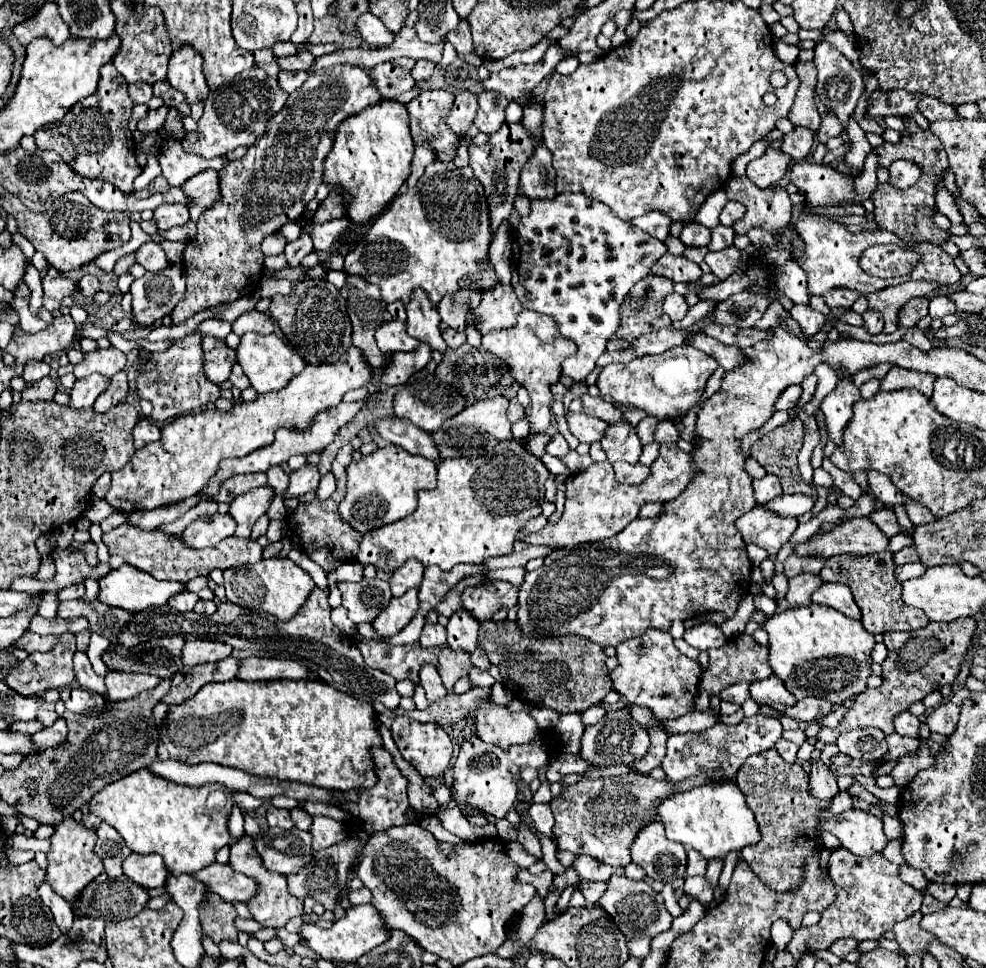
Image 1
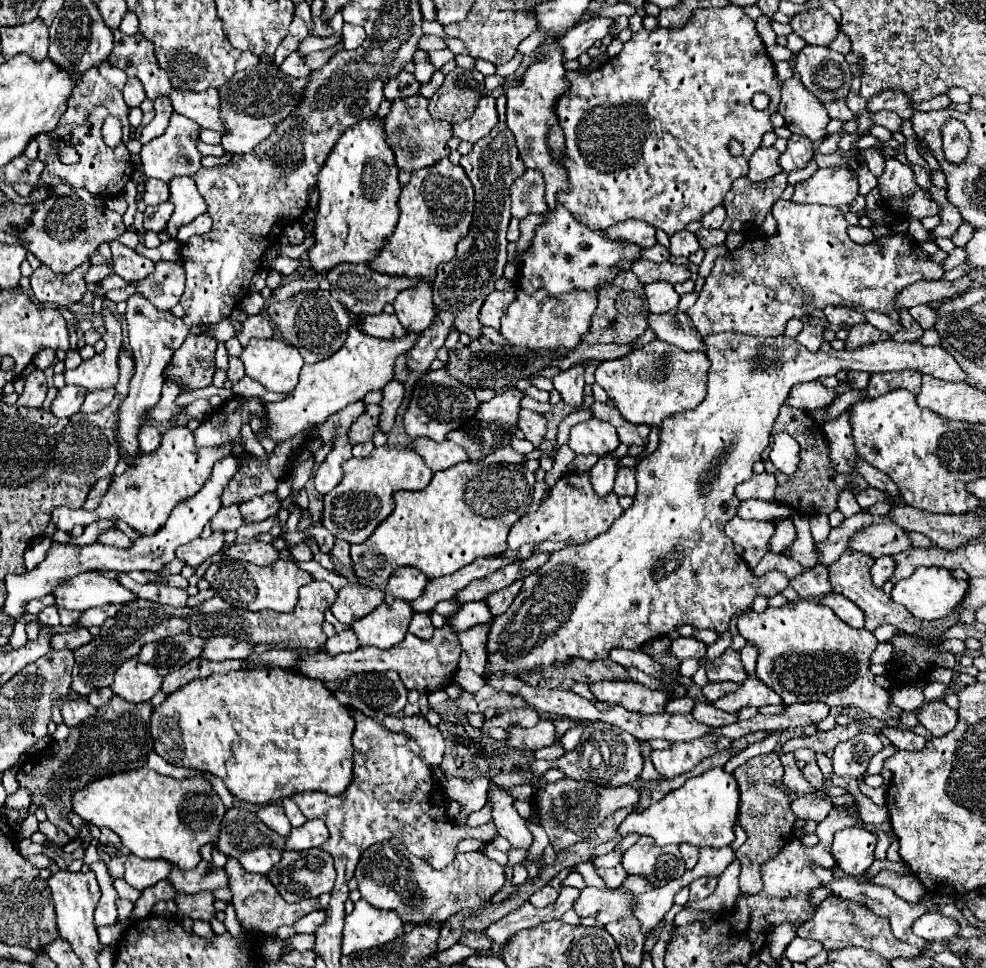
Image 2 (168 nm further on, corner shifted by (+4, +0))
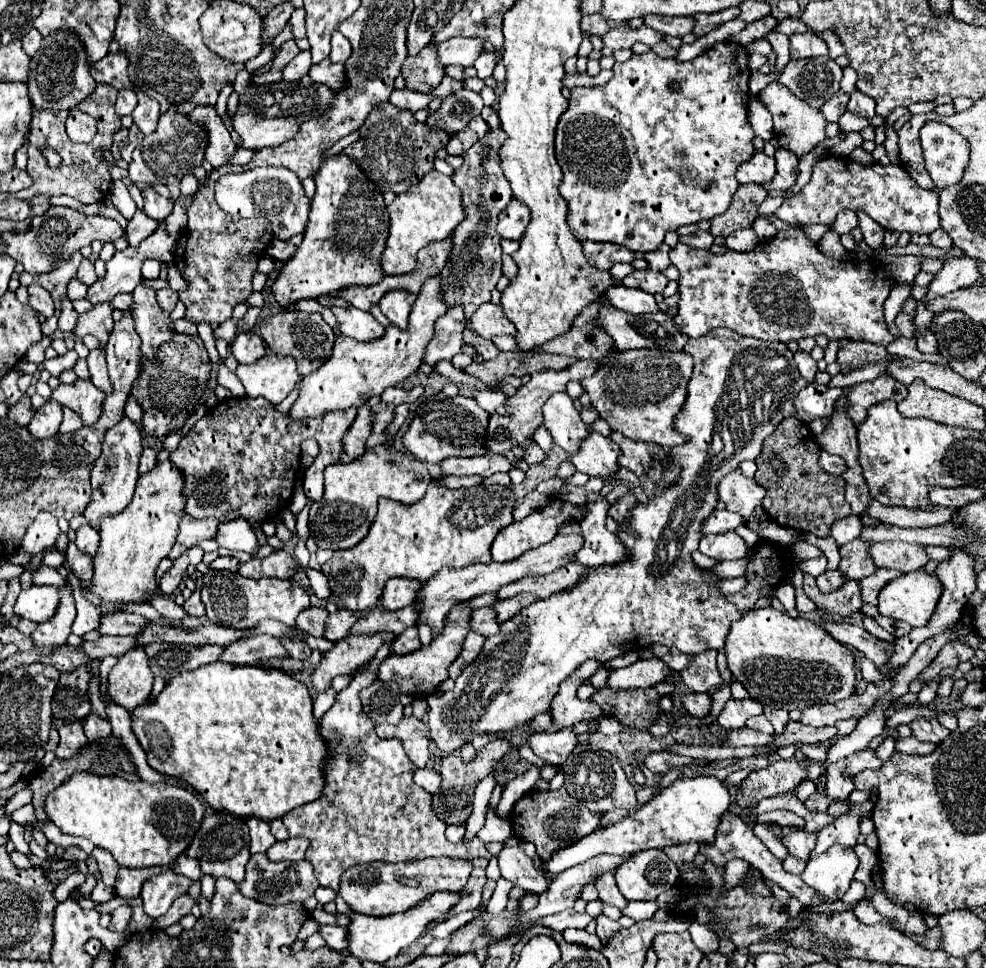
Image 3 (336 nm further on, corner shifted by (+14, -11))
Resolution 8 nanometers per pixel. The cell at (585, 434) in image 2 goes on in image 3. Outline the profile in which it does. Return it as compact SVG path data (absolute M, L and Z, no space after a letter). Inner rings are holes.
M592 432L582 442L580 452L570 456L570 460L580 472L602 478L604 484L618 484L618 480L614 478L616 472L620 470L618 456L620 456L620 448L616 442L612 442L610 438L604 438L598 432Z

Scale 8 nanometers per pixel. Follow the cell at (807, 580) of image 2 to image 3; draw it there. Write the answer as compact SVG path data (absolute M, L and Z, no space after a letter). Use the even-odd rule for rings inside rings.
M826 570L824 574L820 574L816 578L816 586L822 590L822 592L834 592L838 590L840 586L844 586L848 578L840 572L840 570Z

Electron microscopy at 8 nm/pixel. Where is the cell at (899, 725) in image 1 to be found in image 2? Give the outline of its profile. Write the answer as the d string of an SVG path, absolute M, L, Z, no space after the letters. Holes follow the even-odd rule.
M798 599L794 603L786 603L778 609L766 609L764 613L754 613L748 609L738 619L740 635L758 645L758 659L756 659L756 675L764 681L772 691L776 691L786 705L792 703L806 703L806 701L824 701L830 707L854 707L870 717L876 717L884 723L892 721L890 711L890 693L888 689L880 687L874 681L870 671L870 653L876 649L876 637L866 629L854 629L840 621L836 613L828 607L822 607L816 601Z

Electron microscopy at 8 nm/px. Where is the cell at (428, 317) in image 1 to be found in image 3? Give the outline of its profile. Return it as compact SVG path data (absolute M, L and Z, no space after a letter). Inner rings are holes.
M390 290L382 296L380 308L384 316L398 328L406 328L408 316L412 310L412 304L416 300L416 294L406 292L406 290Z

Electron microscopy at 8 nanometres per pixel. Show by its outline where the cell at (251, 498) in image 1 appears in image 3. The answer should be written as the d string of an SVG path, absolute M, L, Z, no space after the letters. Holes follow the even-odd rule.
M184 516L178 528L178 544L184 544L186 548L198 544L200 540L206 538L214 538L214 532L218 532L218 520L214 518L206 518L206 520L194 520L190 516Z

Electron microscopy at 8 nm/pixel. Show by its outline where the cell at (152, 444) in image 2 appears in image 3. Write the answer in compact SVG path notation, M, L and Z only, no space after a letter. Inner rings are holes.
M144 448L142 458L140 458L140 468L138 468L138 472L140 472L140 474L146 474L146 472L150 472L154 466L156 466L156 452L150 450L150 448Z

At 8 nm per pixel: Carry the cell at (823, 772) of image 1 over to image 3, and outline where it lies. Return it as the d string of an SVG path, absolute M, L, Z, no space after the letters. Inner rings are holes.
M800 828L798 832L788 834L788 836L782 840L782 844L786 846L786 850L788 850L790 856L796 856L796 858L808 862L808 860L810 860L810 852L812 852L814 846L816 846L816 836L810 836L804 828Z

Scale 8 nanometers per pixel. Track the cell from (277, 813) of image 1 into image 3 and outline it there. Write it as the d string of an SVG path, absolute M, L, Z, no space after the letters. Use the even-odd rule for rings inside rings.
M250 818L248 820L250 828L250 854L264 854L270 844L276 842L276 838L270 834L270 826L262 818Z

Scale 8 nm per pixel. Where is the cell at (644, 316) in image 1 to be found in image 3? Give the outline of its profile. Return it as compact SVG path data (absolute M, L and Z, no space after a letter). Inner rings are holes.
M596 300L594 304L586 306L570 324L570 330L562 336L556 336L540 346L534 352L550 352L550 354L564 354L572 358L590 358L590 356L604 356L614 342L604 332L594 328L594 316L600 306L606 306L606 300Z

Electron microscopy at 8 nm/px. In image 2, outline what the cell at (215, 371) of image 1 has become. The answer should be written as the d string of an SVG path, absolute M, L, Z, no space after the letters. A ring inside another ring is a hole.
M188 335L180 349L176 349L166 375L184 381L188 387L208 387L216 371L214 365L216 339L210 335Z

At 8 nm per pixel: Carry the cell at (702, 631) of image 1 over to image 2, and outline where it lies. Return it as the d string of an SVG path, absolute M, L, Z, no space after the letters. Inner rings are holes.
M678 637L672 641L672 655L678 657L680 661L686 657L702 659L706 655L706 649L708 649L708 645L694 637Z

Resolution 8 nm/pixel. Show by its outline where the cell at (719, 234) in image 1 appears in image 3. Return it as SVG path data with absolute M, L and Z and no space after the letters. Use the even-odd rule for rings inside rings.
M698 230L698 232L690 234L690 236L680 236L680 242L682 242L682 244L688 244L688 246L692 246L692 248L706 248L706 250L708 250L708 248L714 244L714 236L712 236L710 232Z

